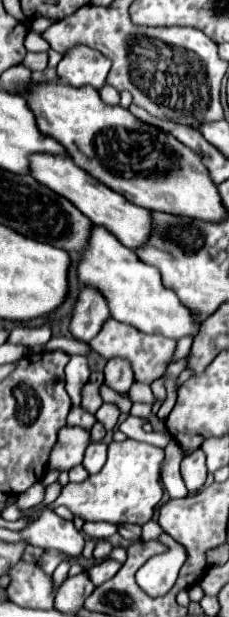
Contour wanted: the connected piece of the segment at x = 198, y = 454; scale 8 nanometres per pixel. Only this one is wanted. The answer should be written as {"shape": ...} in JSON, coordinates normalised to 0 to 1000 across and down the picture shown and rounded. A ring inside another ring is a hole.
{"shape":[[[852,728],[825,737],[808,737],[790,750],[790,773],[825,799],[860,799],[886,789],[904,776],[904,757],[895,757],[895,734],[878,728]]]}

